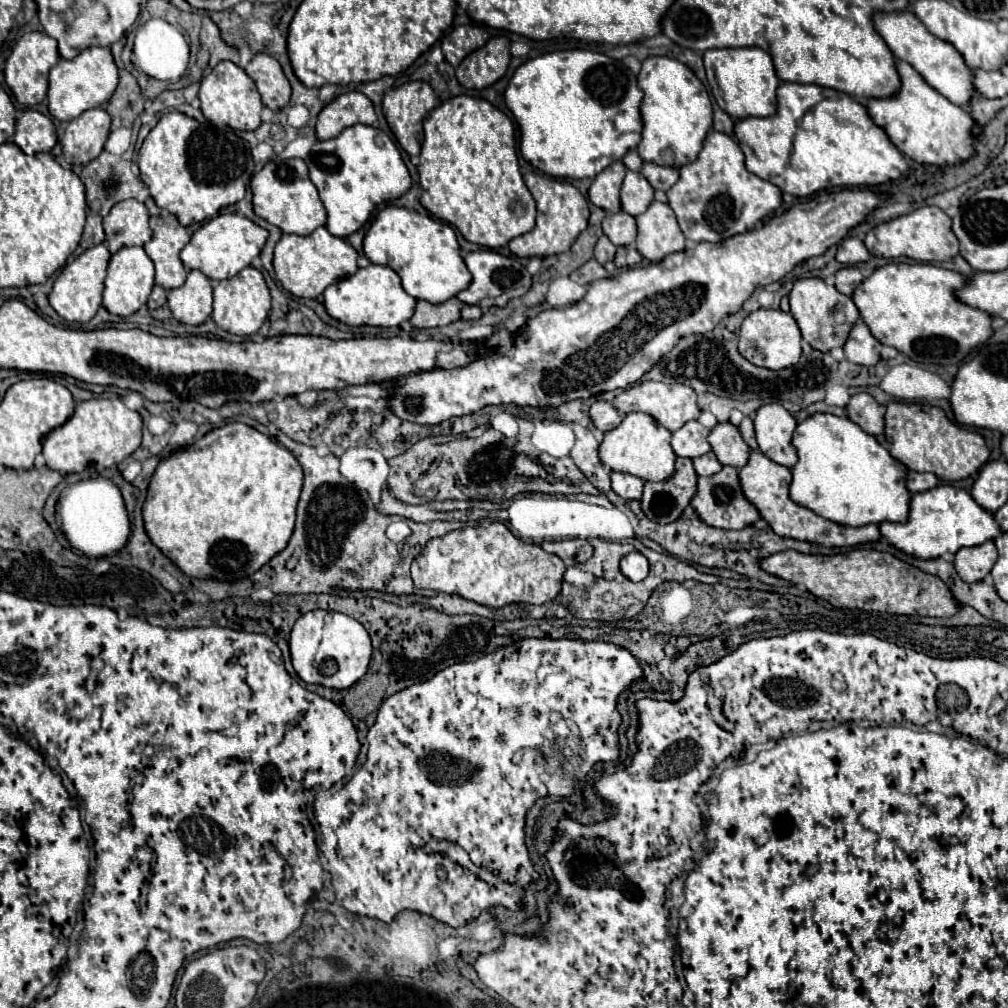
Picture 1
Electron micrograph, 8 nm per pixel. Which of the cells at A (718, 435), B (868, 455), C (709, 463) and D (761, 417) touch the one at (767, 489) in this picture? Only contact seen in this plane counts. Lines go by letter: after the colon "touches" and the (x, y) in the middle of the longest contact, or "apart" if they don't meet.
A: touches (747, 461)
B: touches (818, 513)
C: apart
D: touches (772, 460)

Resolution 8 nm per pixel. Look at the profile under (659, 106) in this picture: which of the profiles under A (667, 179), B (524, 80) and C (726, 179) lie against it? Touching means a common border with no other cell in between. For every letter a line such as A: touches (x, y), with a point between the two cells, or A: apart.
A: touches (661, 165)
B: touches (640, 111)
C: touches (699, 153)

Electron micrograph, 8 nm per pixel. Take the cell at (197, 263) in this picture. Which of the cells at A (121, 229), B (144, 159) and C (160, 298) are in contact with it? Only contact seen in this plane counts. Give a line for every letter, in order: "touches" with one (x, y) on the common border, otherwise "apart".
A: apart
B: touches (210, 219)
C: apart

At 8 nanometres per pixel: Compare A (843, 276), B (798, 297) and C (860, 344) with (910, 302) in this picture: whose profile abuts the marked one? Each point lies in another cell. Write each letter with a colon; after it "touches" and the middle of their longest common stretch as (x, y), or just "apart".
A: touches (858, 285)
B: touches (856, 307)
C: touches (870, 332)

